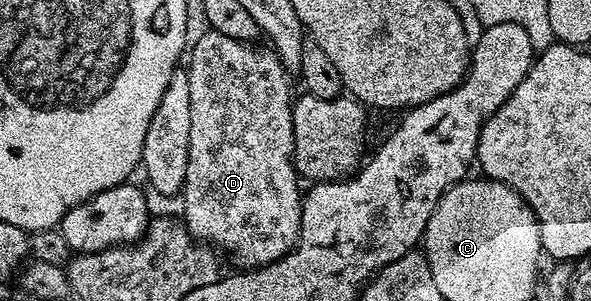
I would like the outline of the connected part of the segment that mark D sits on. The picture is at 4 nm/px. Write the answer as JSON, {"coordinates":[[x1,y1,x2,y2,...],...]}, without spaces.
{"coordinates":[[205,29,200,39,196,43,191,43,190,54,192,50,192,59,186,63,186,69,188,72,188,83,190,84,190,148,188,149,188,159,186,160,186,180,184,181,184,189,182,191,182,199,184,198,184,215,182,215,182,221,185,226,188,227,188,233,193,238,215,248,217,251,229,254,234,261,237,262,237,267,240,268,255,268,257,266,269,266,272,262,276,262,280,258,285,258,288,254,292,253,296,249,296,242,300,238,300,208,302,205,302,186,298,181,298,175,296,172,296,165,292,163,292,153,294,152,294,120,292,119,292,103,294,101,294,93,288,87,288,78,290,78,289,71,285,70,280,59,276,57,275,53,271,49,265,48,265,50,259,50,258,45,249,44,247,42,240,42,238,39,231,39,230,36,224,36,218,31,212,29]]}

